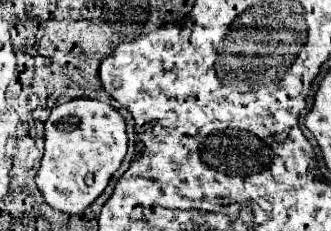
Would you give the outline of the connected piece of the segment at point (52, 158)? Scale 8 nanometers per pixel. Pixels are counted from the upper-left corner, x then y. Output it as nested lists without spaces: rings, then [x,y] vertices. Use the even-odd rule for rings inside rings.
[[[71,99],[57,105],[45,123],[45,155],[37,185],[45,201],[63,213],[81,213],[107,187],[127,153],[125,119],[119,109],[95,99]]]

